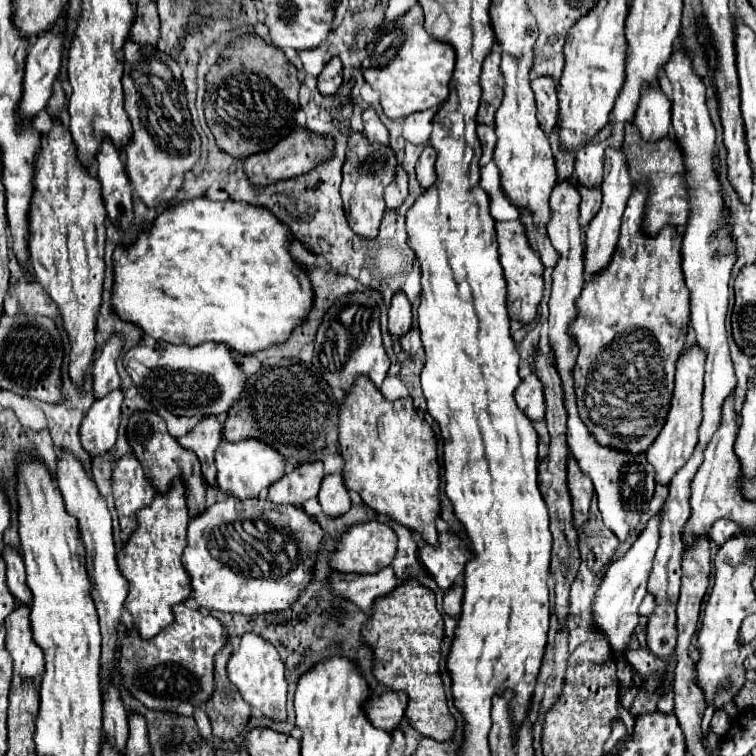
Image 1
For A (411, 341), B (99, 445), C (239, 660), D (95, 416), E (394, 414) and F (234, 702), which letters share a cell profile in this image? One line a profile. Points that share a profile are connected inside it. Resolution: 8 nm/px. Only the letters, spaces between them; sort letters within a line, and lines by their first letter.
A
B D
C
E
F

